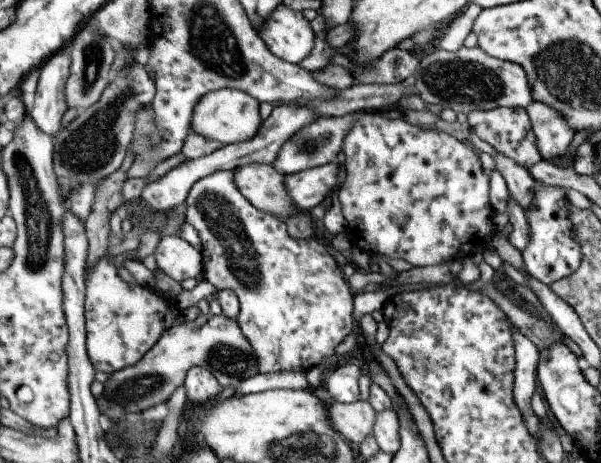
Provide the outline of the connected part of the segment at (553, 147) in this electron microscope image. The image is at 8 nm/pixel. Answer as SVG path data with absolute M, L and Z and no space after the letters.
M532 100L523 109L528 115L541 158L556 166L566 167L561 164L561 158L569 153L569 146L573 141L573 130L563 117L544 103Z

